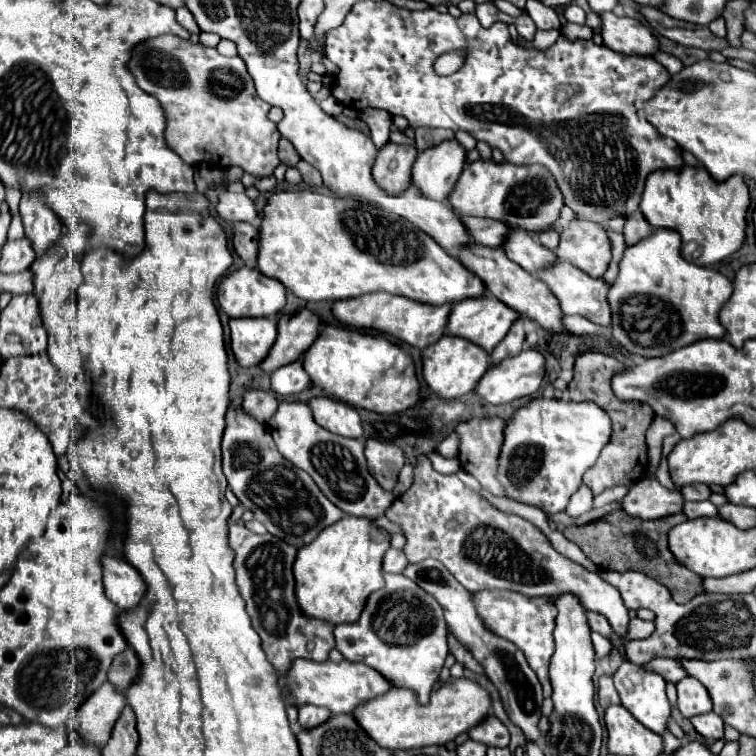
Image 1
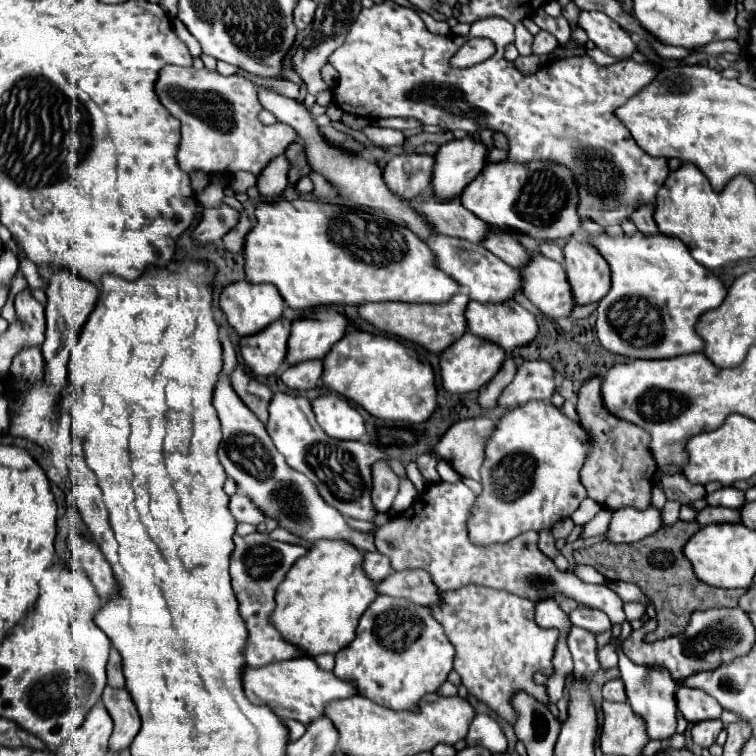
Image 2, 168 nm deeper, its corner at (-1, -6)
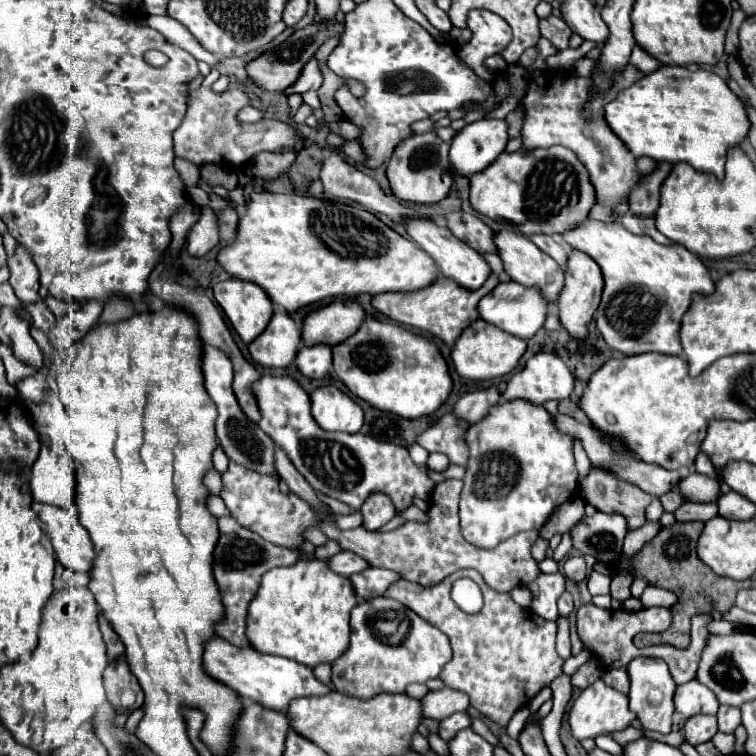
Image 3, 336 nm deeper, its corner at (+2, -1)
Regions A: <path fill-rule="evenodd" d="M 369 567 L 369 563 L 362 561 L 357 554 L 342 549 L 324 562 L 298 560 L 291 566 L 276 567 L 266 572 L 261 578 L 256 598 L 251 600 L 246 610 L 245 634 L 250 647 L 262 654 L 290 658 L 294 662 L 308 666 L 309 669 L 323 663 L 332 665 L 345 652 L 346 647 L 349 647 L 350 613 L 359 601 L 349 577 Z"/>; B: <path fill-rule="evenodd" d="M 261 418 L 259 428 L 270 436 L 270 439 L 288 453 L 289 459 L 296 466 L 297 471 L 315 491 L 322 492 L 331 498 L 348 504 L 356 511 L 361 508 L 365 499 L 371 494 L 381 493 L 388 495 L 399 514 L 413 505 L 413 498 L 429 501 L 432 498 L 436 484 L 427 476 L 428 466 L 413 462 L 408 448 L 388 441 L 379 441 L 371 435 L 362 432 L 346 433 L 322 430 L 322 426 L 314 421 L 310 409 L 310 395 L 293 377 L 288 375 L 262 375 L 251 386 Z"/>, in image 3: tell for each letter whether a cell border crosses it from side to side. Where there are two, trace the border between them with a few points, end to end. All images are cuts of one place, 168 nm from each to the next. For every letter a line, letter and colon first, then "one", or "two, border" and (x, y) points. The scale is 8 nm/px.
A: two, border (324, 562), (335, 573), (348, 577)
B: one

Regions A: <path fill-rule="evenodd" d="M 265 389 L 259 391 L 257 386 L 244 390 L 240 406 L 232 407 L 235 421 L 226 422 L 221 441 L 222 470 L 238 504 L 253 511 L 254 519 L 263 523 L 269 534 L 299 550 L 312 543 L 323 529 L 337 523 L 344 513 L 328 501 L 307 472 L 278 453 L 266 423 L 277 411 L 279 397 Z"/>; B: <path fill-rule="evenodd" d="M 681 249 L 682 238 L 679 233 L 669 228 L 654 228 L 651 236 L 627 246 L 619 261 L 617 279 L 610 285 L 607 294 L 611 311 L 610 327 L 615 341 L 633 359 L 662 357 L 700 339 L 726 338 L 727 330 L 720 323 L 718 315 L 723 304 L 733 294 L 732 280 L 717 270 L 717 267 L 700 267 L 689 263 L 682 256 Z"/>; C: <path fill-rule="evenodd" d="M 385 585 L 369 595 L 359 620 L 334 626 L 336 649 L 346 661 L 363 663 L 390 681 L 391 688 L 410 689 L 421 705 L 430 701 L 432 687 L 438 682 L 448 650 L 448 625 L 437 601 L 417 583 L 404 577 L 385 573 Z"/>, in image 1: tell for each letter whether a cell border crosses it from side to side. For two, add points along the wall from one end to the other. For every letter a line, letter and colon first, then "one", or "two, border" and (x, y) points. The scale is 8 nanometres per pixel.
A: two, border (240, 405), (256, 420), (265, 424)
B: one
C: one

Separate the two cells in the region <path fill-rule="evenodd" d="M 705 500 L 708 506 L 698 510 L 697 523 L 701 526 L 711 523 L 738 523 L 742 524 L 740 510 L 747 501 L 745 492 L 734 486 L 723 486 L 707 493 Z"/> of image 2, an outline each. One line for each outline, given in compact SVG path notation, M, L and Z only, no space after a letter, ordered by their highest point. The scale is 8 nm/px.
M723 486L714 493L707 493L705 500L708 506L729 507L736 510L747 502L745 492L734 486Z
M707 506L698 510L697 523L701 526L711 523L738 523L742 524L740 510L729 507Z

